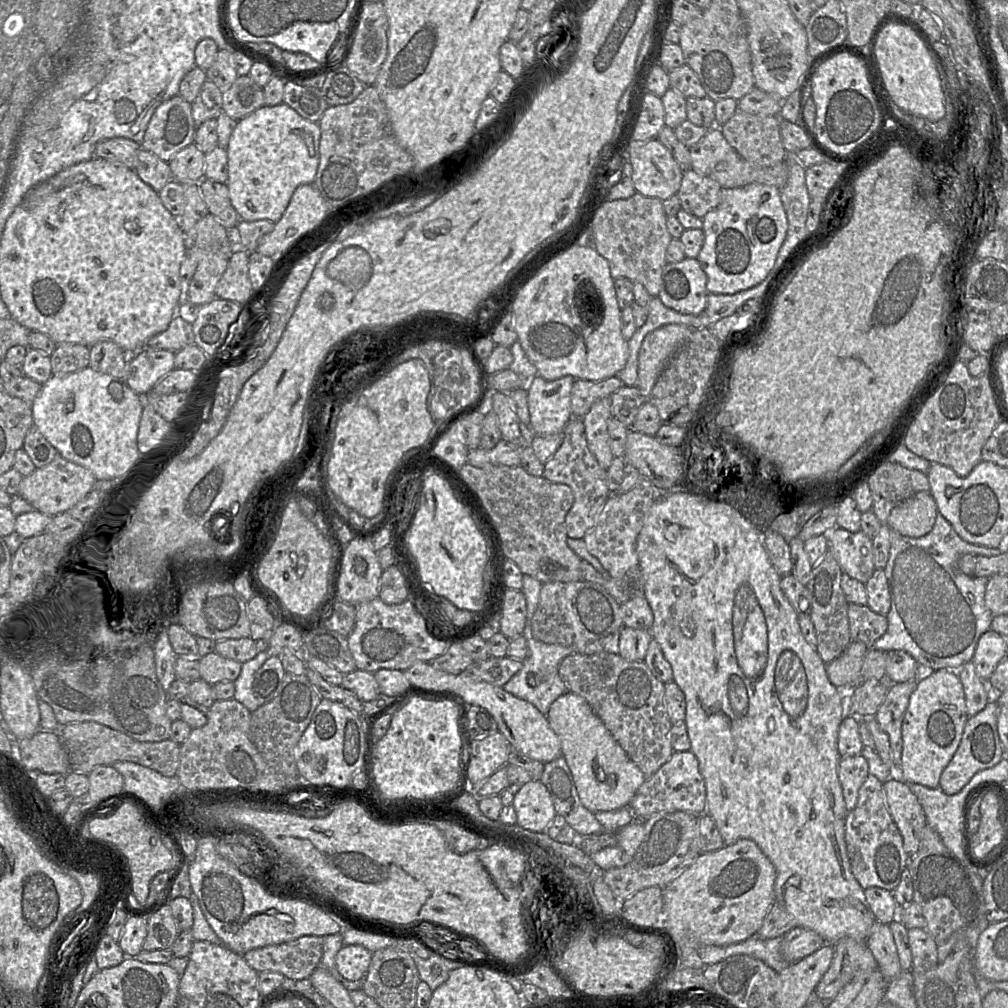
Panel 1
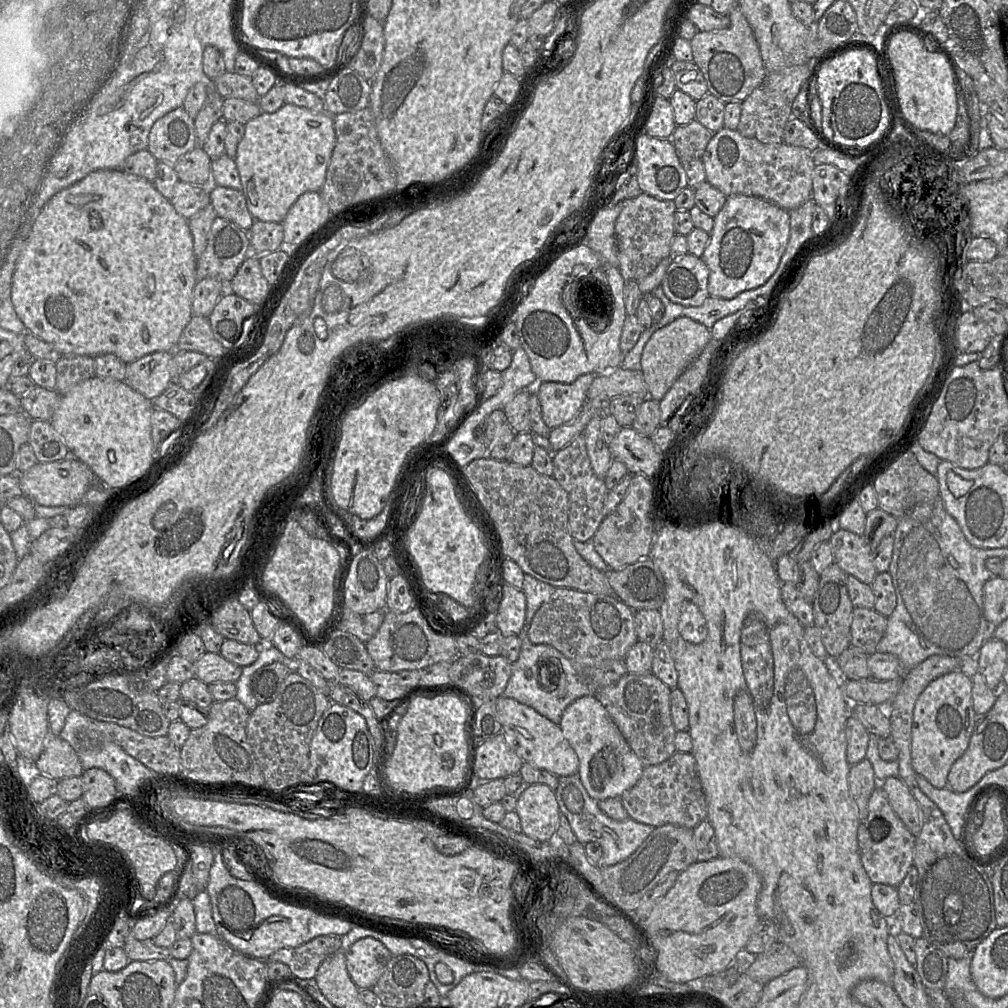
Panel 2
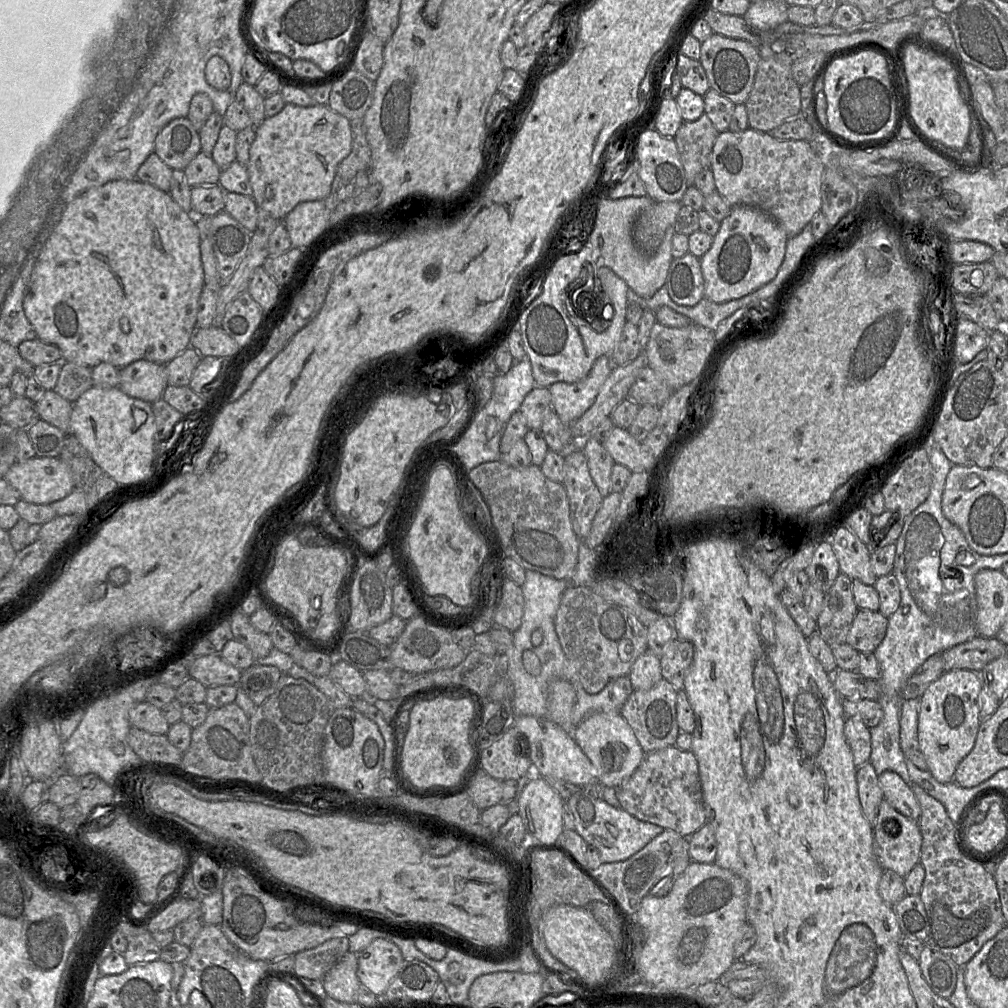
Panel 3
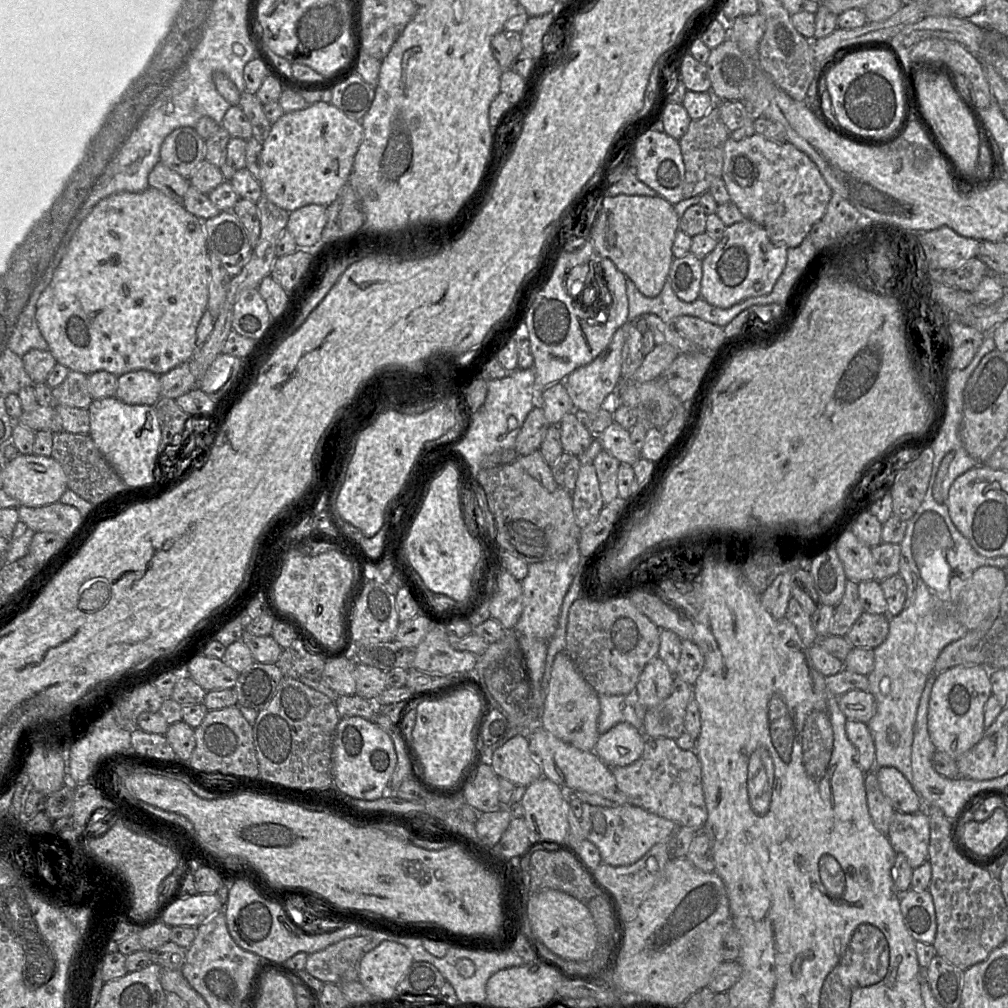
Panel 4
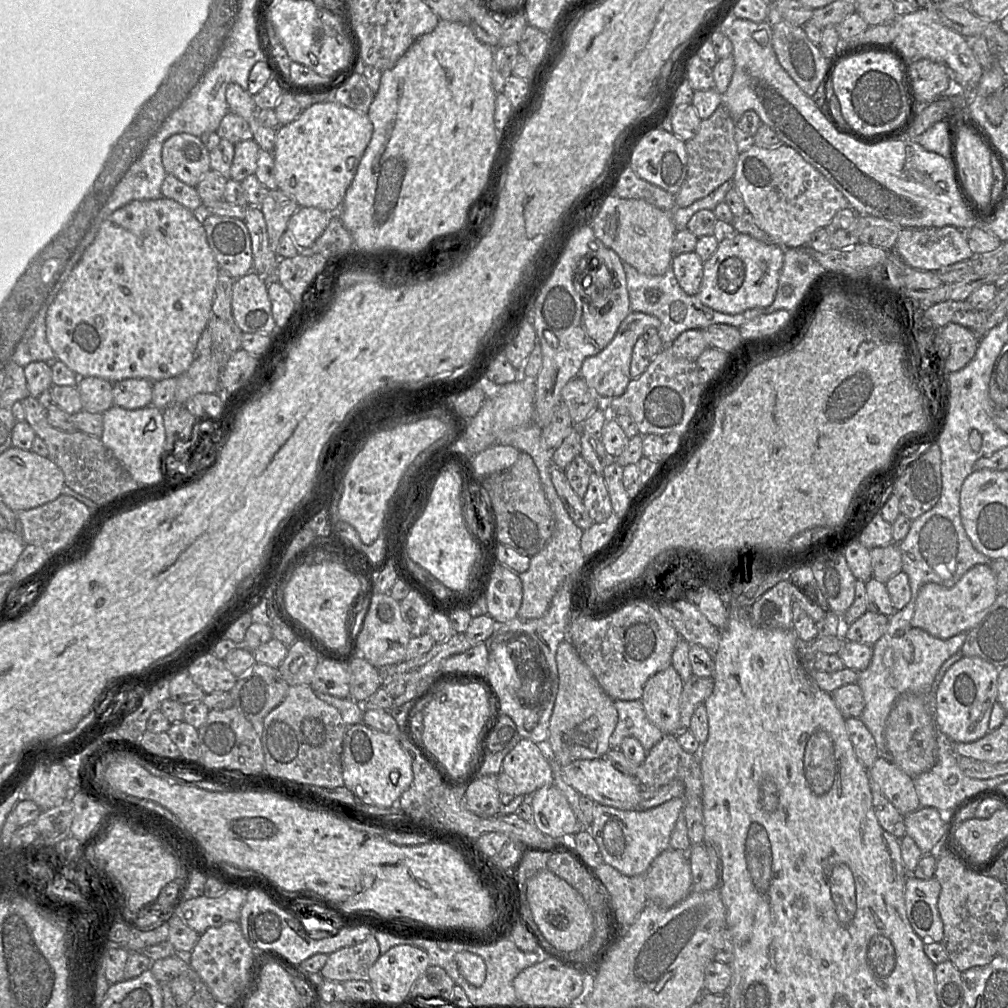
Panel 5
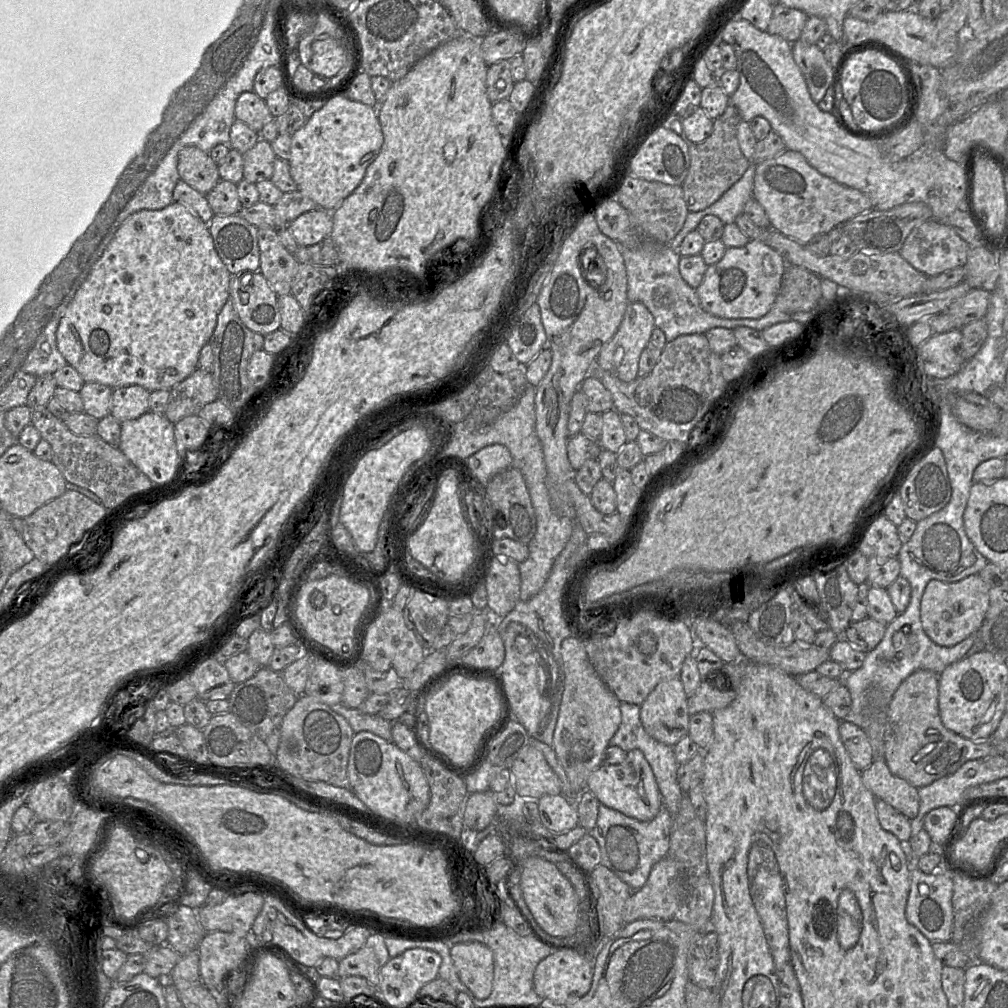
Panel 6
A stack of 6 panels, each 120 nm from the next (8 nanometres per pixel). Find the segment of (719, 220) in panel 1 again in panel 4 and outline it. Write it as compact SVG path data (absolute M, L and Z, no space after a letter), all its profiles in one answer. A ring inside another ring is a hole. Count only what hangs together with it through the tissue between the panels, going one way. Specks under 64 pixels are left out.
M744 219L725 228L716 247L702 260L700 298L718 308L729 308L751 297L770 293L787 262L787 247L776 245L759 224Z

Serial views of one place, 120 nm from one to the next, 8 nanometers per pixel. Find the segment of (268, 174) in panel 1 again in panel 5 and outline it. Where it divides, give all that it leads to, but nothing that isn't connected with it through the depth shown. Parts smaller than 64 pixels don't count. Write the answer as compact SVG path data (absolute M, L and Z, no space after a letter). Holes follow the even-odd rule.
M334 100L315 103L304 109L296 120L277 128L272 152L277 189L293 197L300 207L316 207L329 214L336 213L372 132L373 125L367 114Z

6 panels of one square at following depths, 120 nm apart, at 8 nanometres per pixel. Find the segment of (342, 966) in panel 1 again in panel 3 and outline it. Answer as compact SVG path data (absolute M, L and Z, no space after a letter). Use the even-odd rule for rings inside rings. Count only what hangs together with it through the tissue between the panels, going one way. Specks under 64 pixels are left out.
M386 938L374 939L365 949L355 952L358 957L357 976L363 986L378 997L382 997L392 978L399 971L403 963L401 950L392 941Z

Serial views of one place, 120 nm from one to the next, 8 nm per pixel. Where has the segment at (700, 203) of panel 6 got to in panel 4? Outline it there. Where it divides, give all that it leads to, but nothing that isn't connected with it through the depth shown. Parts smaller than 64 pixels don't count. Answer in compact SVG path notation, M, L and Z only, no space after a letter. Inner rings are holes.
M712 106L704 117L691 120L687 132L679 140L685 165L684 199L702 195L716 178L722 178L724 147L730 133L720 118L717 106Z

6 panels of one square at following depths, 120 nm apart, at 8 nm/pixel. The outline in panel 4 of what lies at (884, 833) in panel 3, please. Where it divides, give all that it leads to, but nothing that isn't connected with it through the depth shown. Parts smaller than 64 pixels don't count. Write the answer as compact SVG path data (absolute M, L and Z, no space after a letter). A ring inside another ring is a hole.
M895 811L887 838L894 851L904 854L913 869L928 861L930 827L925 813L904 814Z

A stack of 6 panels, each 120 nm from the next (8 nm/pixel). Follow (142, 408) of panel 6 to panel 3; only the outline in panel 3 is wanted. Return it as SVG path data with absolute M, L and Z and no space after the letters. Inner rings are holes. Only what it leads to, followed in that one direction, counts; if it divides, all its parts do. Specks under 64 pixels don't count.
M137 360L120 368L119 388L127 395L153 403L167 386L166 366L149 360Z

